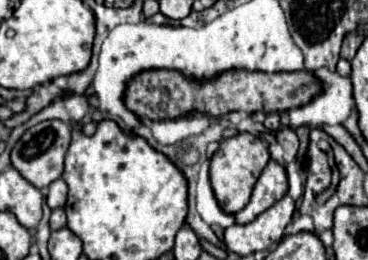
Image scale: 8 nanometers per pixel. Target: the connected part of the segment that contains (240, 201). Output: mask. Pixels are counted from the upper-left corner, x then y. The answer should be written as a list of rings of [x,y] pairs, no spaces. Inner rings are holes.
[[[238,134],[234,138],[226,138],[220,142],[220,148],[210,158],[210,182],[214,196],[226,214],[236,214],[248,204],[252,188],[260,172],[266,168],[268,160],[270,160],[268,146],[252,134]]]

